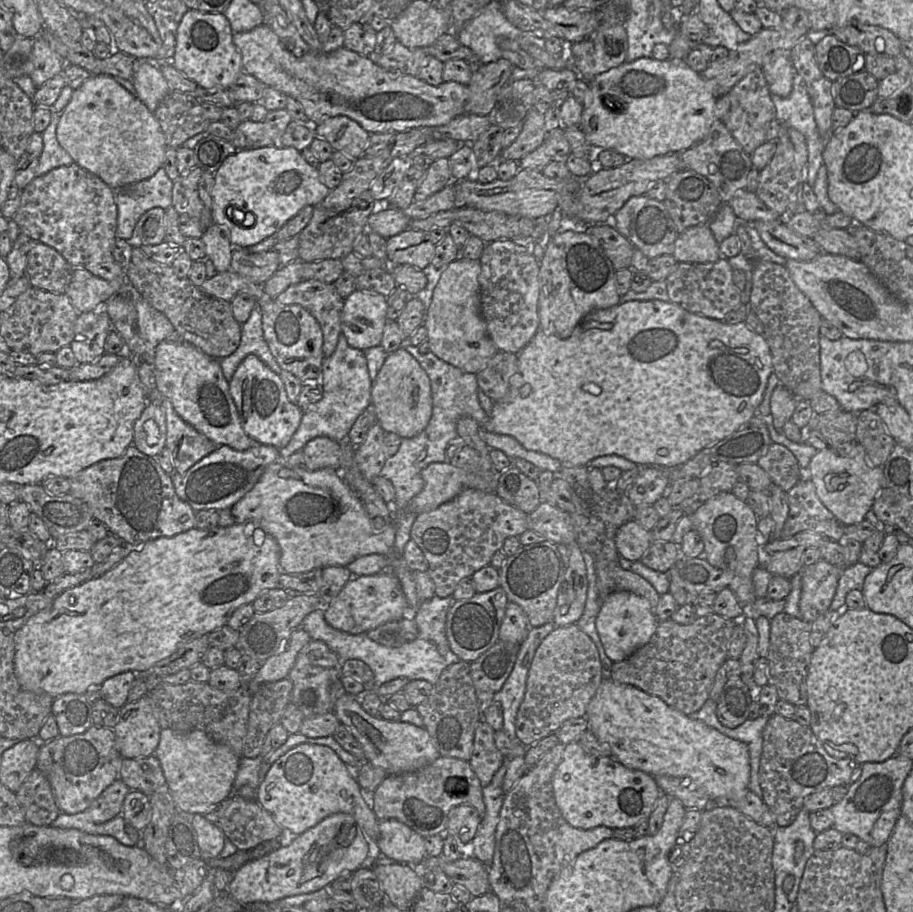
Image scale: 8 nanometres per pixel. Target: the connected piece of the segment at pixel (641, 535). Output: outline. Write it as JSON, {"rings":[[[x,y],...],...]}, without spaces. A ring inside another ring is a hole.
{"rings":[[[635,520],[628,521],[617,530],[615,544],[623,558],[639,561],[652,544],[651,530],[646,530]]]}

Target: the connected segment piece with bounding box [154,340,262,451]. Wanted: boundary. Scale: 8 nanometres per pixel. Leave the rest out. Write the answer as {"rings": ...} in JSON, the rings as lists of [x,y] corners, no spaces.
{"rings":[[[164,340],[156,347],[154,375],[157,388],[171,400],[177,414],[216,445],[226,445],[238,451],[262,445],[248,436],[240,424],[236,405],[230,395],[229,381],[223,374],[220,359],[207,355],[187,341],[181,344]]]}

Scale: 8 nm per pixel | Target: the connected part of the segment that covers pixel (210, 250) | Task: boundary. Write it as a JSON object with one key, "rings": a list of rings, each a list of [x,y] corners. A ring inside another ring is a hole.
{"rings":[[[217,224],[209,226],[201,237],[205,247],[206,257],[210,259],[218,273],[230,270],[234,247],[228,234]]]}

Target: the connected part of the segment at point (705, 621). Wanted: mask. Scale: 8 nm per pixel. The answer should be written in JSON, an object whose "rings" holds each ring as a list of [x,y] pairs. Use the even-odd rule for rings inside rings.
{"rings":[[[715,613],[697,618],[693,623],[688,625],[682,625],[678,624],[672,619],[667,619],[665,621],[658,621],[657,620],[657,627],[654,632],[654,634],[651,636],[650,640],[641,648],[636,650],[634,653],[632,653],[630,656],[628,656],[626,659],[620,661],[620,662],[613,662],[612,668],[611,668],[611,679],[619,684],[629,684],[634,687],[637,687],[641,689],[642,691],[651,694],[653,696],[656,696],[660,698],[662,701],[664,701],[667,705],[670,707],[682,712],[685,715],[689,715],[693,712],[698,711],[702,705],[705,703],[705,701],[709,698],[709,692],[712,687],[712,684],[715,679],[715,675],[718,671],[718,669],[723,665],[725,660],[728,658],[728,644],[730,641],[730,638],[732,636],[733,630],[737,624],[738,620],[732,620],[728,618],[724,618],[722,616],[719,616]]]}

